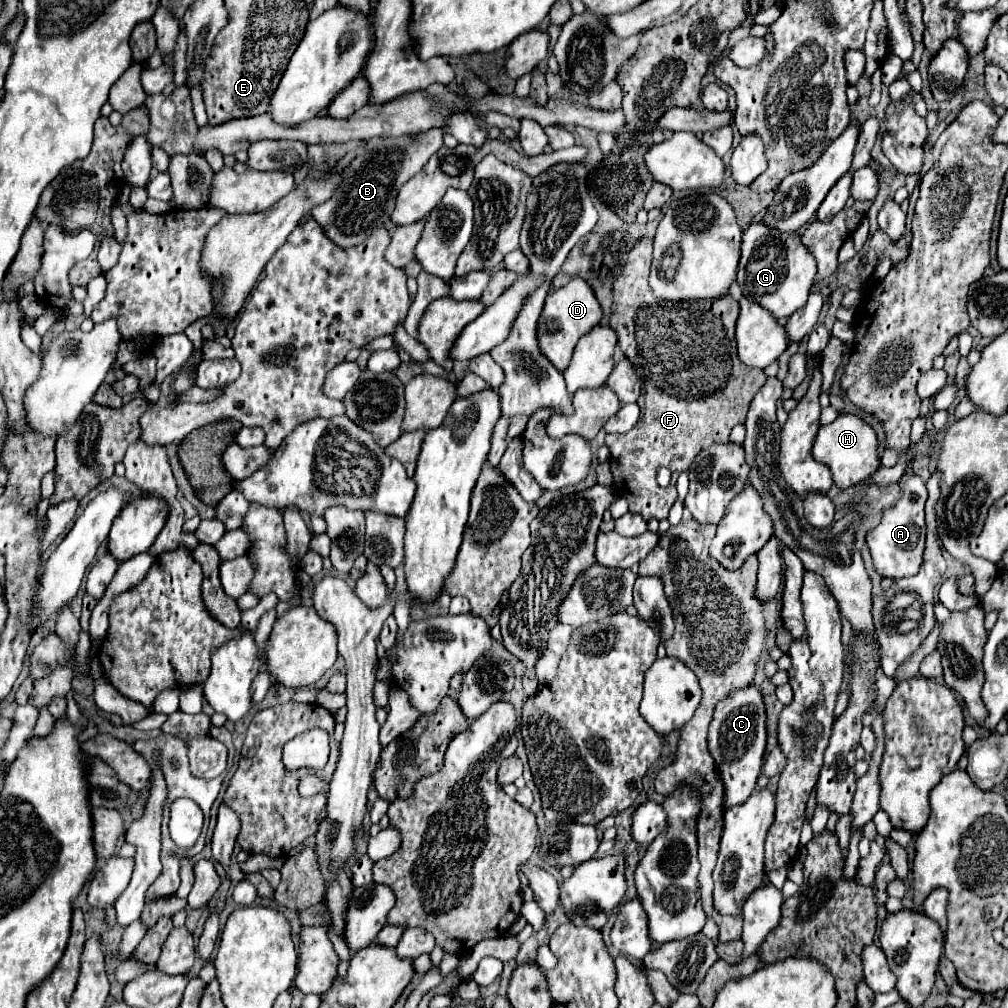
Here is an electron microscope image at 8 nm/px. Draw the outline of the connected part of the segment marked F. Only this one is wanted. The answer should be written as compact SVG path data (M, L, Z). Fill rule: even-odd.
M642 239L634 245L624 265L622 275L614 281L614 313L610 319L612 329L618 335L620 349L632 361L638 377L642 379L640 421L626 435L606 435L610 449L610 467L614 473L614 489L620 497L626 497L630 511L642 515L646 521L656 517L658 521L668 517L670 507L676 501L676 479L682 471L688 471L694 457L712 443L726 443L734 425L744 423L750 397L764 385L766 375L762 369L752 369L738 359L734 327L740 313L738 303L726 295L722 301L658 301L648 287L652 263L652 241ZM660 467L668 467L672 473L670 485L660 487L656 473Z

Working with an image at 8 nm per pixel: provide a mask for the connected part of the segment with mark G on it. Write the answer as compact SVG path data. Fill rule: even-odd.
M762 221L752 223L744 231L742 257L738 267L738 285L742 295L758 305L764 305L774 317L790 317L796 309L806 303L810 287L816 279L816 259L802 243L796 231L778 231Z

